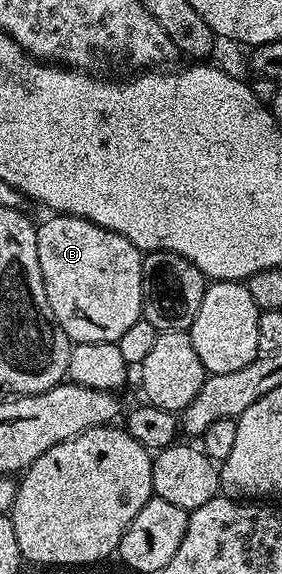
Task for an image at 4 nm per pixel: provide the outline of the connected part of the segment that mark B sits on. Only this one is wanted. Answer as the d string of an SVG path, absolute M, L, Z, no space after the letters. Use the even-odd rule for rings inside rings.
M54 213L43 223L37 224L36 233L36 253L40 253L40 273L44 273L44 293L48 293L48 305L64 333L70 338L71 344L76 343L117 343L120 337L124 337L124 332L131 325L136 325L136 321L142 318L142 257L143 252L139 251L128 237L116 233L112 229L104 229L87 219L81 219L78 215L64 215Z

